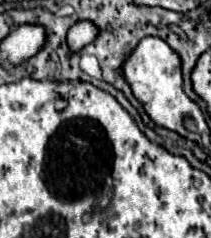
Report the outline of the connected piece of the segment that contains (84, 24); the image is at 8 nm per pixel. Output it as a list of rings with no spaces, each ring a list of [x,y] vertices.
[[[79,20],[75,22],[69,30],[67,30],[67,44],[69,44],[69,52],[75,54],[79,52],[83,46],[91,44],[99,34],[99,28],[91,22],[91,20]]]

